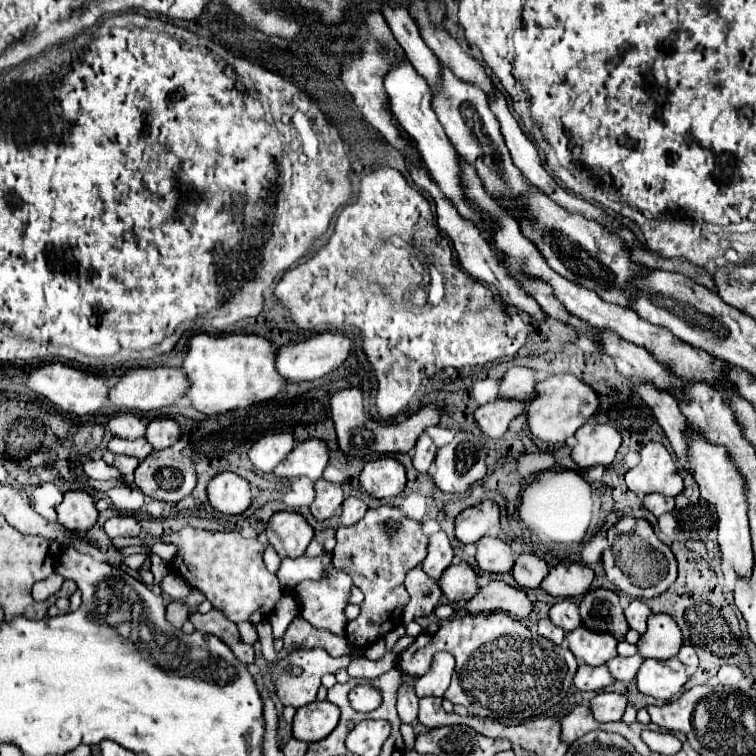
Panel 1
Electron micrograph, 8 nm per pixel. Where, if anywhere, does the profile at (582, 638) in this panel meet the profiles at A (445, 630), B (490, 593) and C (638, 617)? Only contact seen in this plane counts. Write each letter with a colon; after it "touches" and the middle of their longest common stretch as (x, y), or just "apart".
A: touches (571, 652)
B: apart
C: apart

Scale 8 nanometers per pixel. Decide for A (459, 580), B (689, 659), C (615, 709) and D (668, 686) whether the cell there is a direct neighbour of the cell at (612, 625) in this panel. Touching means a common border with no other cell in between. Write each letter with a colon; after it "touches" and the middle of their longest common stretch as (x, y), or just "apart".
A: apart
B: apart
C: apart
D: apart

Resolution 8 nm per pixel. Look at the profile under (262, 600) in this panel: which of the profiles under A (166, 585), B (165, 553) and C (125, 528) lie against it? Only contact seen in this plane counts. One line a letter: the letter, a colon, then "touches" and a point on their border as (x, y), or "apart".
A: touches (183, 578)
B: touches (174, 544)
C: apart

